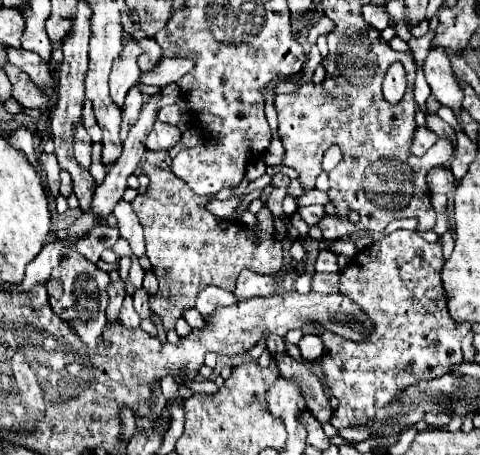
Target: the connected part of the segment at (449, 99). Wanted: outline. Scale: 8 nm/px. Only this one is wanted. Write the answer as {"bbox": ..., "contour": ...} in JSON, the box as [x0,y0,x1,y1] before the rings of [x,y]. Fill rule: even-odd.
{"bbox":[424,50,464,130],"contour":[[[430,50],[426,64],[424,64],[424,76],[426,76],[426,82],[432,88],[432,94],[436,96],[436,100],[454,112],[454,116],[458,118],[460,130],[464,130],[464,126],[460,122],[464,94],[462,94],[458,80],[454,78],[454,74],[450,70],[450,60],[446,58],[446,54],[442,54],[442,50]]]}

